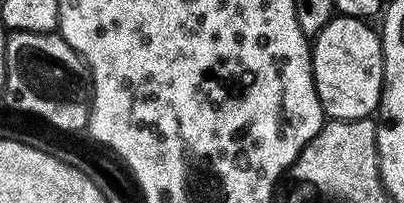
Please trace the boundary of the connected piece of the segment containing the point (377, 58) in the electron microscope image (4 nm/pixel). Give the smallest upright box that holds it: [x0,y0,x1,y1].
[312,16,385,122]

